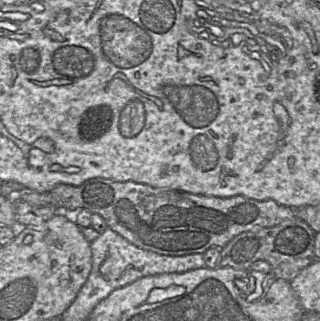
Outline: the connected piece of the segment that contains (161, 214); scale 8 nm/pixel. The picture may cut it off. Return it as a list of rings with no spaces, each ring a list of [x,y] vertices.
[[[102,177],[89,179],[79,186],[61,183],[50,192],[58,202],[59,212],[74,214],[79,209],[87,209],[102,216],[109,228],[135,246],[168,256],[203,254],[211,247],[223,248],[243,232],[279,225],[296,218],[297,213],[274,200],[198,195]]]

